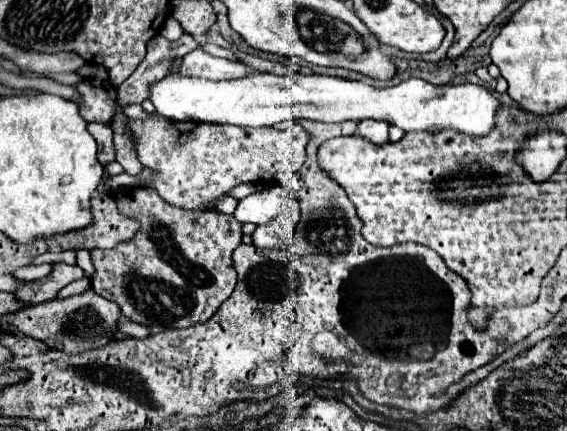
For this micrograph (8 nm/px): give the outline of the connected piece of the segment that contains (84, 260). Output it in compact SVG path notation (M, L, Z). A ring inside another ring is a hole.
M76 250L78 256L78 266L84 270L86 278L92 276L92 262L90 262L90 252L88 250Z

